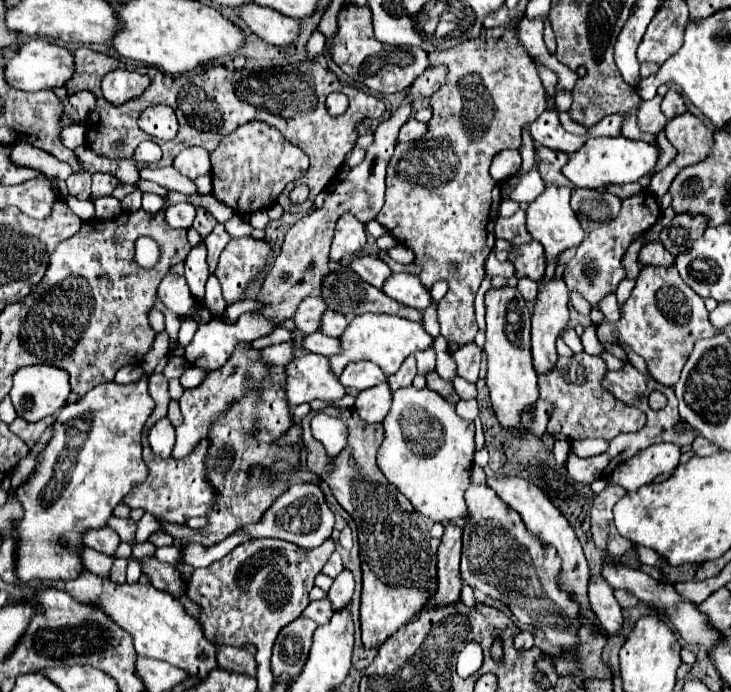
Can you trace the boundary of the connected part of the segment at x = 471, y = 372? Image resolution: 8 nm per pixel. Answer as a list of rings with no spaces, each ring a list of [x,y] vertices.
[[[474,341],[462,345],[454,355],[454,361],[458,363],[458,375],[468,379],[470,383],[478,381],[480,373],[480,361],[482,361],[482,347],[478,347]]]

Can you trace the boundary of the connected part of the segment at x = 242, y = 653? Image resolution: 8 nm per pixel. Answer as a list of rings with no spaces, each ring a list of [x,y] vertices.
[[[218,645],[218,665],[222,669],[230,669],[244,675],[256,675],[256,661],[254,655],[250,655],[242,647],[230,647],[230,645]]]

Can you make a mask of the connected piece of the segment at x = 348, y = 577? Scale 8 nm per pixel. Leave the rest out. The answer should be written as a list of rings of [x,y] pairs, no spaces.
[[[344,569],[332,583],[330,591],[328,591],[328,599],[334,607],[334,611],[342,611],[350,605],[352,599],[352,591],[354,591],[354,577],[348,569]]]

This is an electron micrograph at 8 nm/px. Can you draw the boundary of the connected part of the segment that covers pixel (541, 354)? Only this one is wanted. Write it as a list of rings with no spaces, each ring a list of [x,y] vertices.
[[[552,277],[550,281],[540,281],[538,283],[538,297],[534,303],[534,311],[532,311],[532,357],[534,357],[534,369],[538,375],[548,373],[556,359],[556,339],[560,337],[560,333],[566,329],[568,325],[568,287],[564,281],[558,281],[556,277]]]

